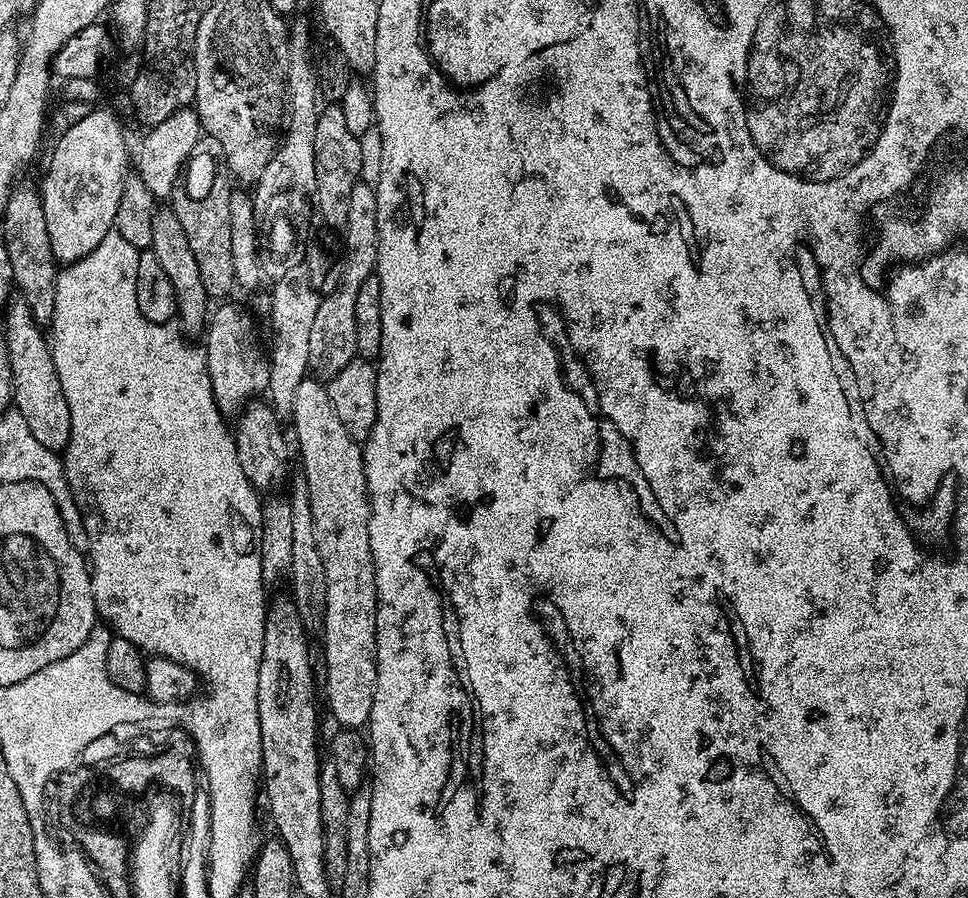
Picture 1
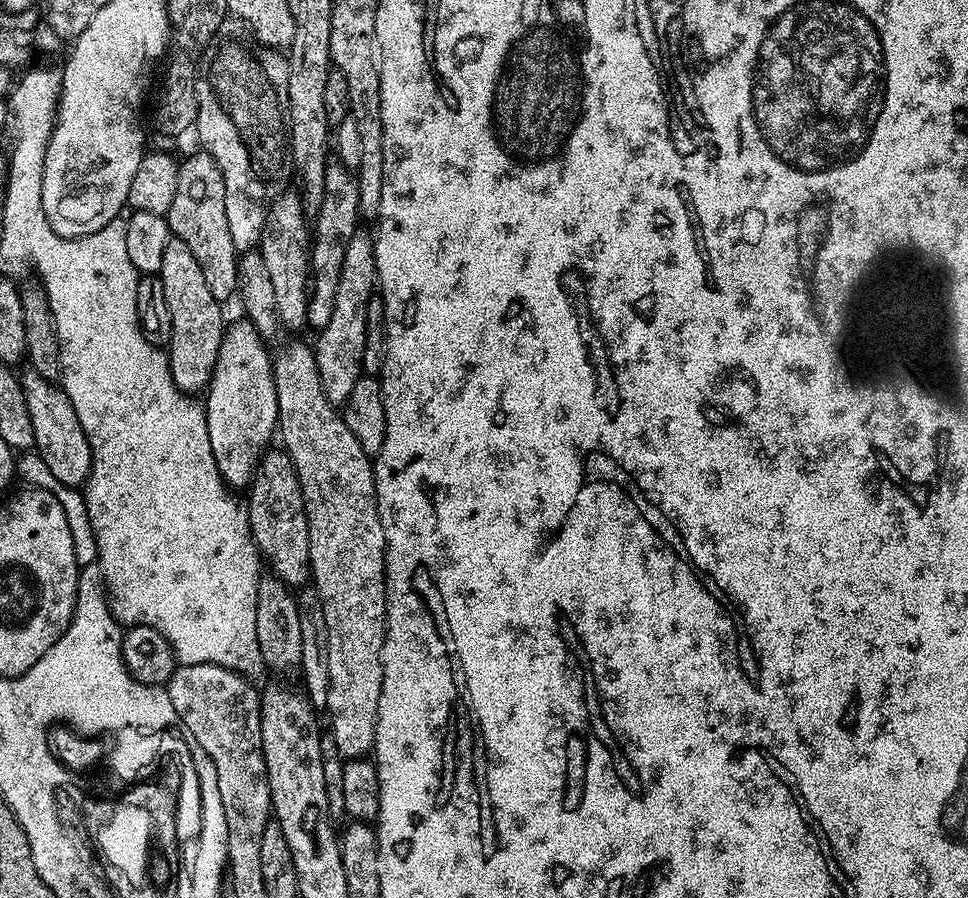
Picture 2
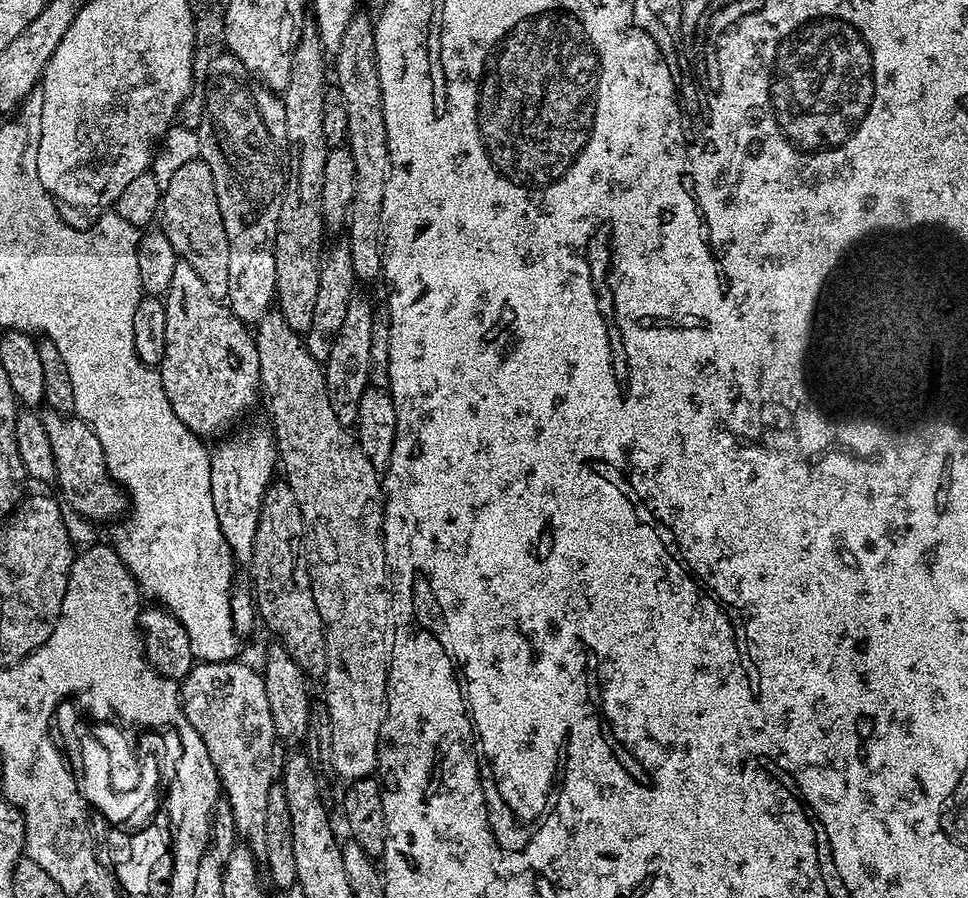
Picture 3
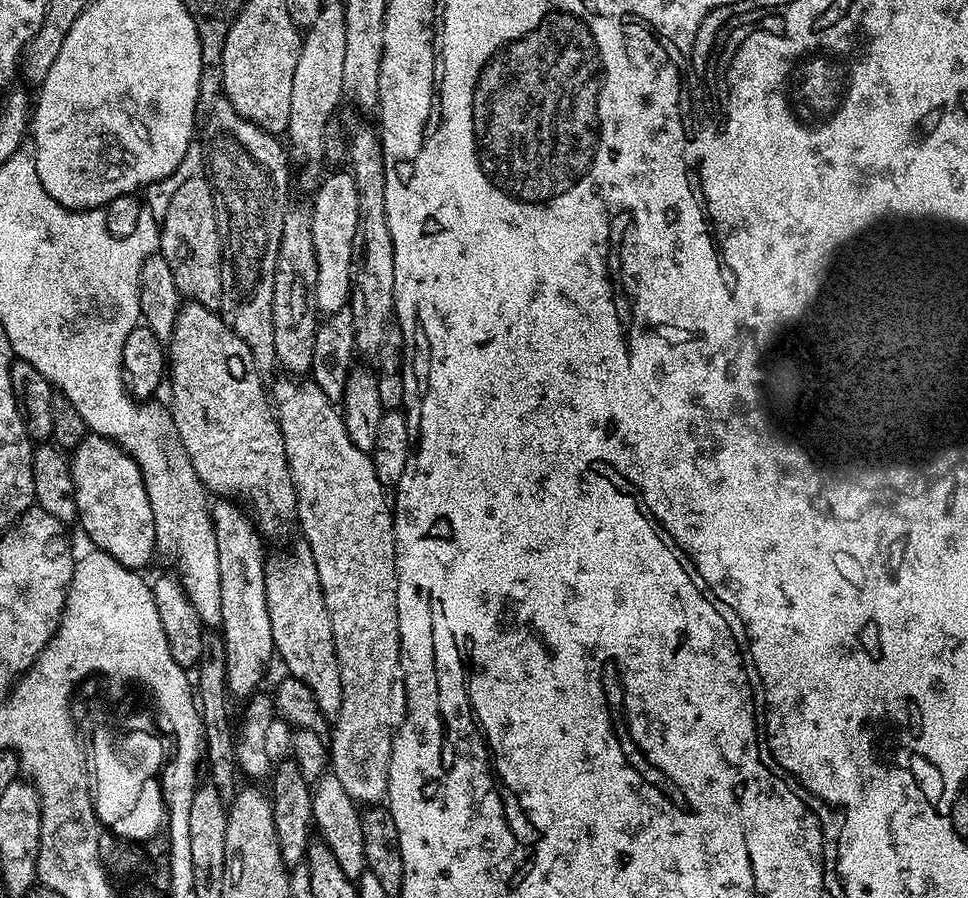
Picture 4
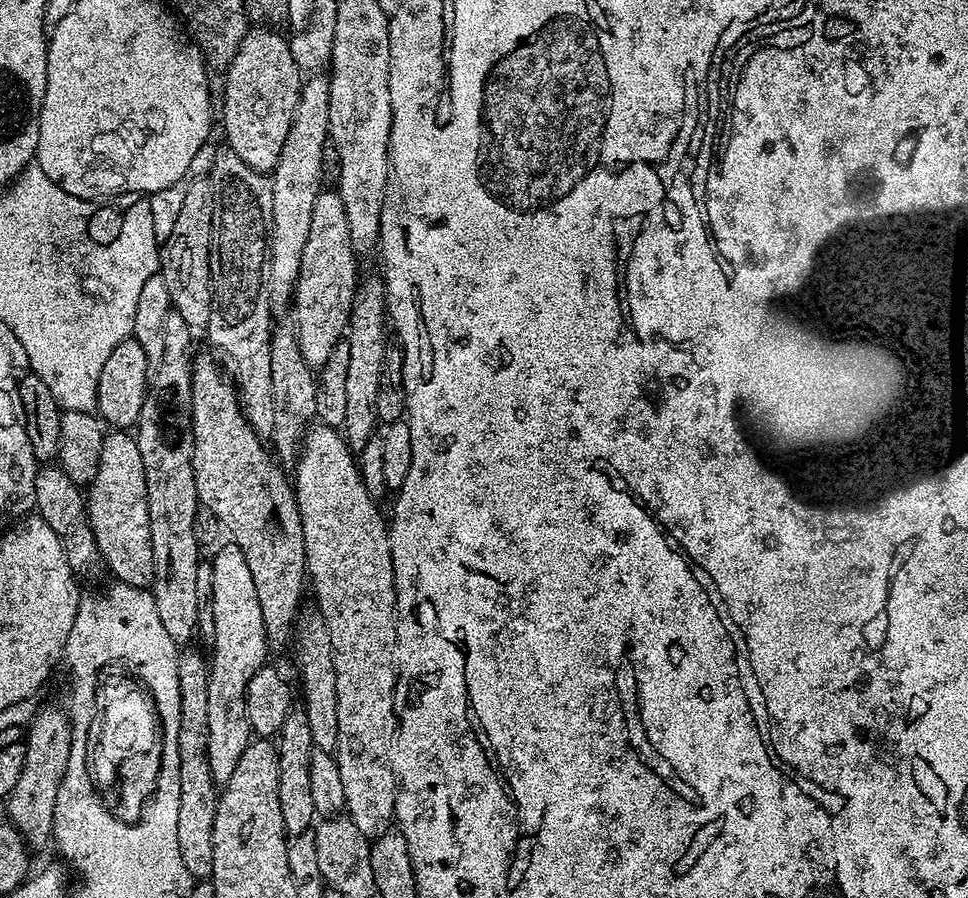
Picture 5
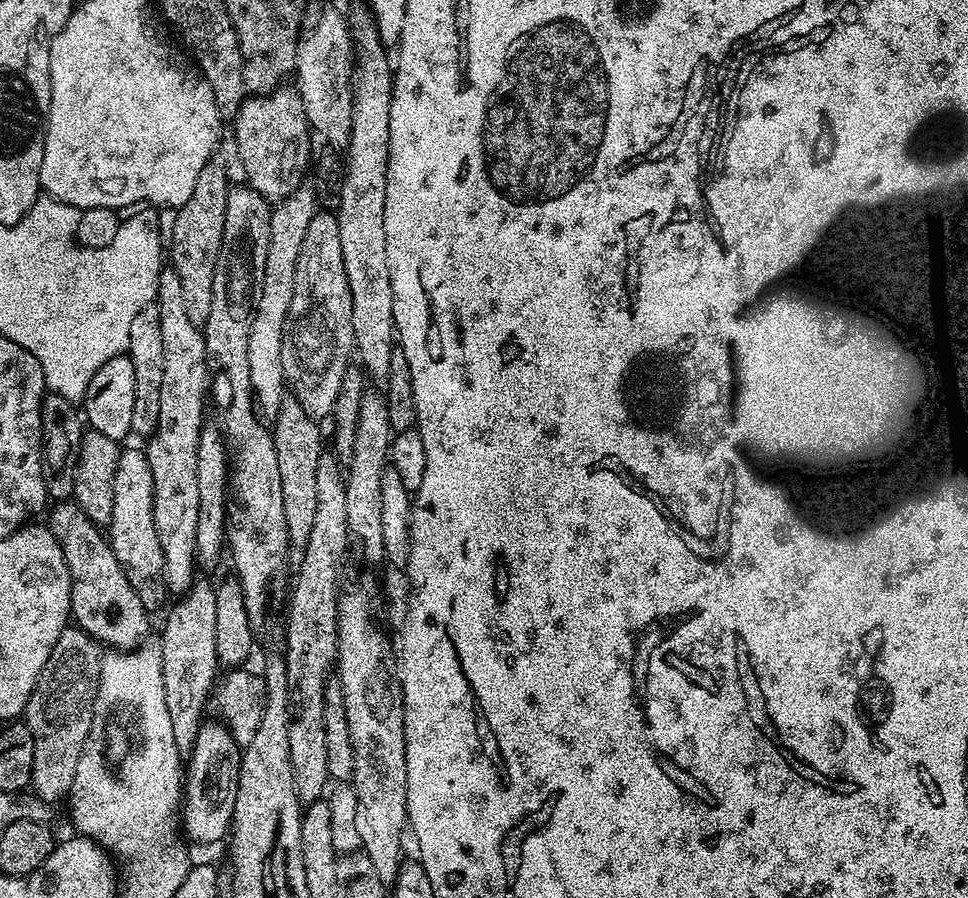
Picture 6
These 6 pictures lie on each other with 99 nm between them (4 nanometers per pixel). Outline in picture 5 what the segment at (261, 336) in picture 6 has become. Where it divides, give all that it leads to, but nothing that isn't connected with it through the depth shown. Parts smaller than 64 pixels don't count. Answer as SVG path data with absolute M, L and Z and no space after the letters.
M312 74L300 85L300 101L294 114L294 122L290 126L290 134L286 136L286 146L282 148L280 161L271 173L274 190L274 242L270 256L270 302L273 313L280 314L284 307L289 307L296 290L296 279L300 276L302 266L302 250L306 250L306 237L310 235L310 217L314 215L314 202L318 202L322 185L325 183L322 174L322 150L329 143L328 123L330 122L330 86L329 77L324 74Z

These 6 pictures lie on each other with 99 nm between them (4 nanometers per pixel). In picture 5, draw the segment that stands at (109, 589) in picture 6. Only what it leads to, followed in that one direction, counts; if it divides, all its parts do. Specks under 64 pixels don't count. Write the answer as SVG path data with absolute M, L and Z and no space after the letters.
M44 466L37 471L35 511L46 522L46 526L50 526L54 534L58 534L58 538L64 544L70 566L77 577L84 578L87 572L94 571L98 566L101 567L100 551L98 542L94 540L94 530L90 526L85 493L81 485L75 484L63 468Z

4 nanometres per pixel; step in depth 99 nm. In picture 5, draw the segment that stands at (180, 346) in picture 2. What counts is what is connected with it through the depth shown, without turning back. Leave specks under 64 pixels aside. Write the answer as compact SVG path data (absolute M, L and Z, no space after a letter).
M195 357L192 365L194 486L201 505L208 507L232 531L236 539L233 541L242 550L254 574L269 649L276 650L287 644L289 647L293 639L304 584L306 588L308 563L302 514L289 473L287 476L280 469L281 461L274 458L269 445L248 423L237 385L229 380L210 357Z

